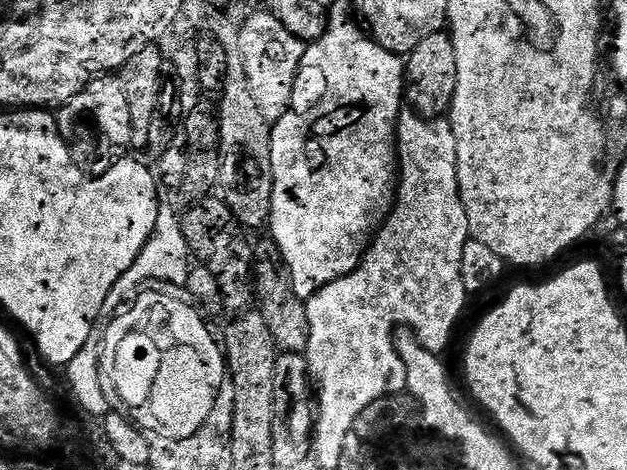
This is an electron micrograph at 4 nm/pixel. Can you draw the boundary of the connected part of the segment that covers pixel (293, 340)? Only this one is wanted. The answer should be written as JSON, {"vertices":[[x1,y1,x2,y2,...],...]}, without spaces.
{"vertices":[[263,238,259,244,255,243,253,250,256,304,262,313,264,322,268,322,268,330,272,330,274,347,278,349,279,353,305,353,310,337,306,301,301,300,296,294,281,250,276,246,276,242,269,238]]}

